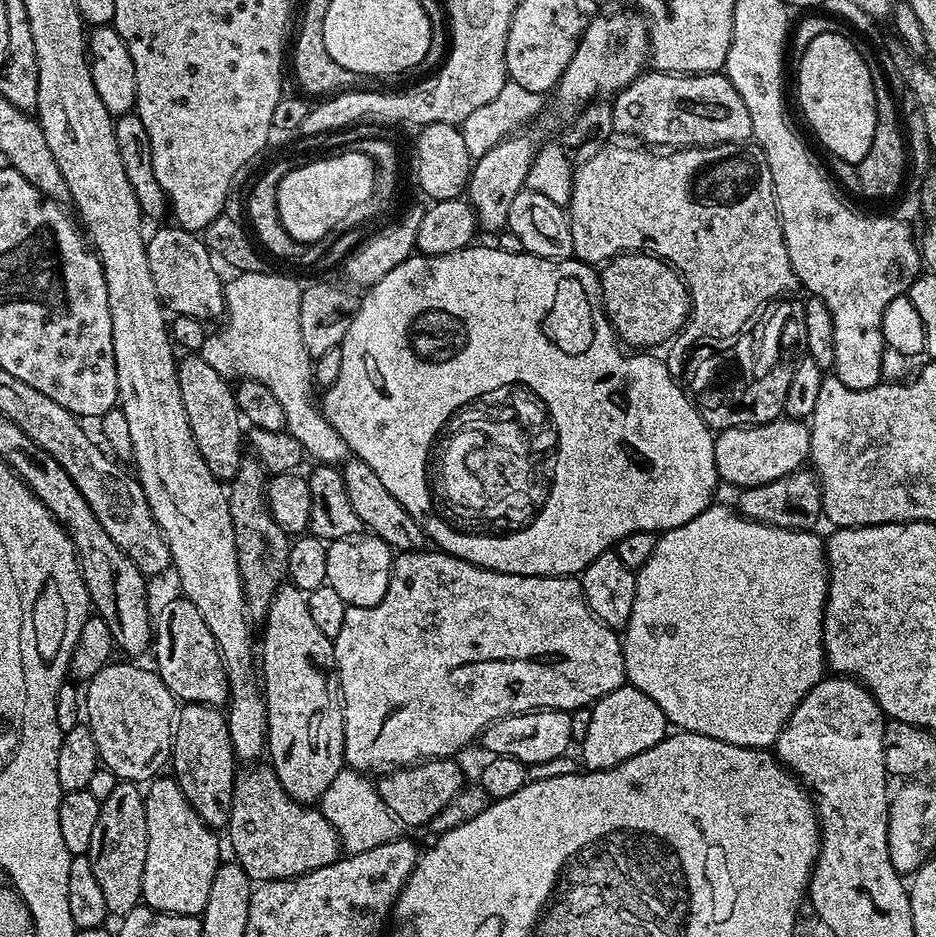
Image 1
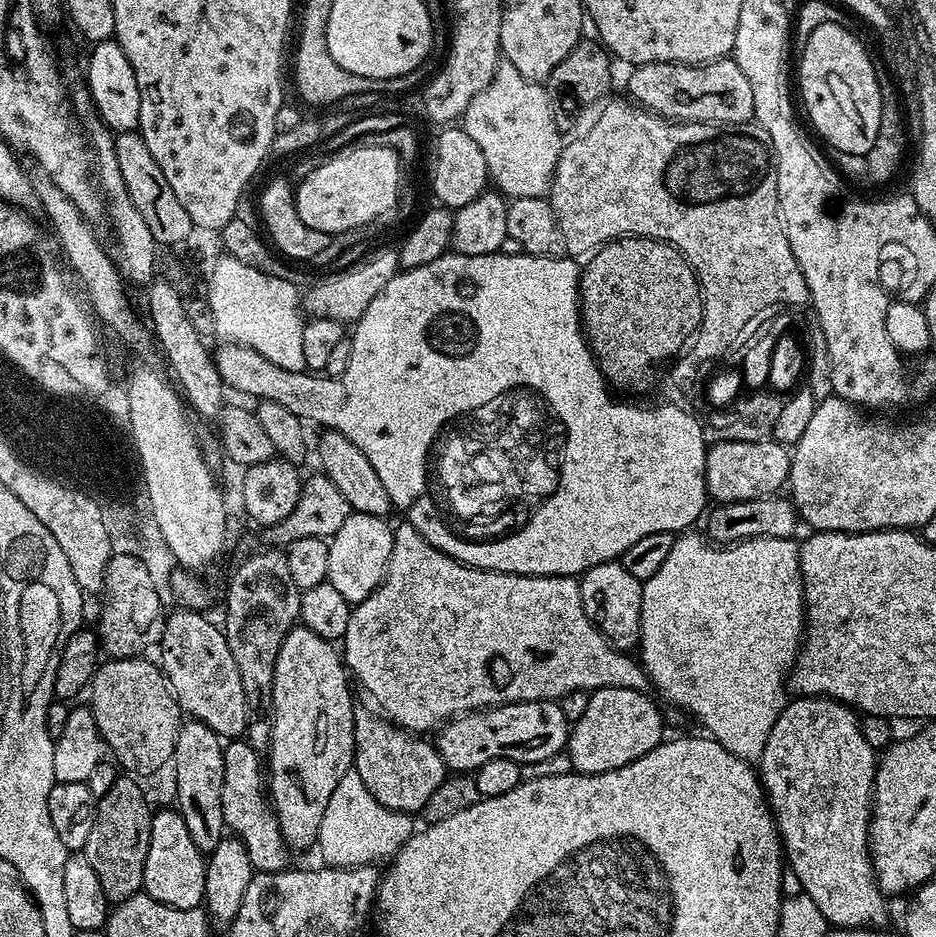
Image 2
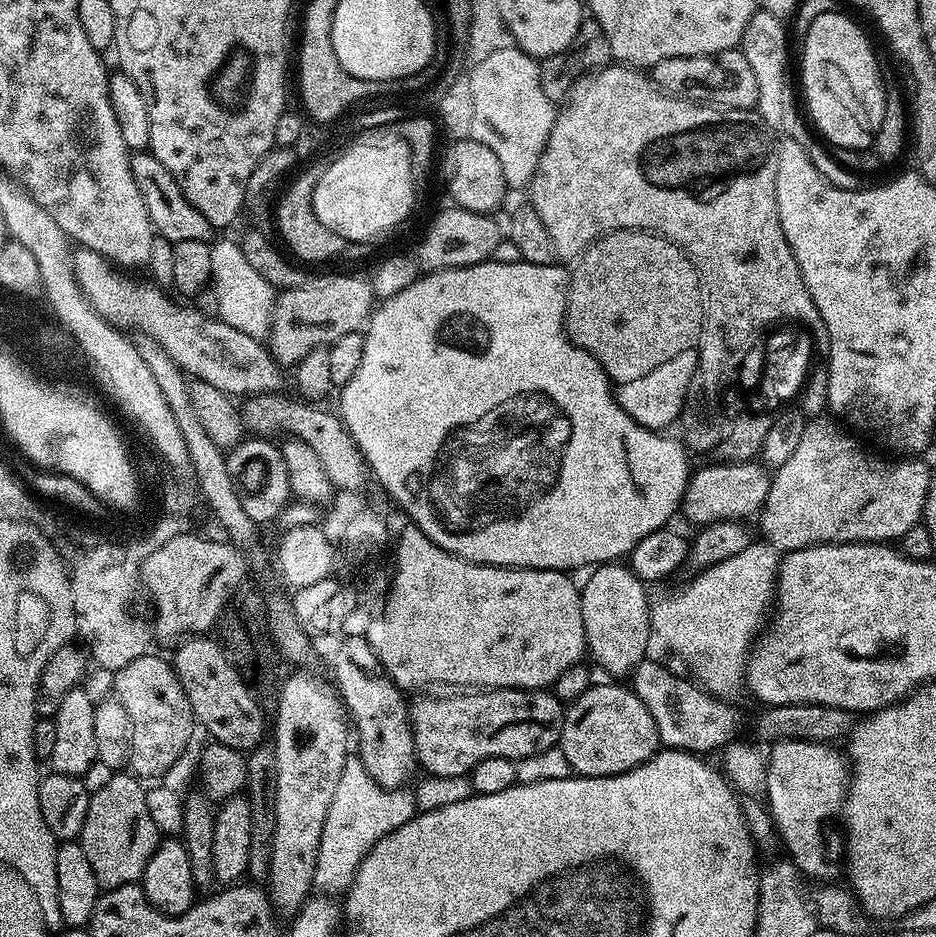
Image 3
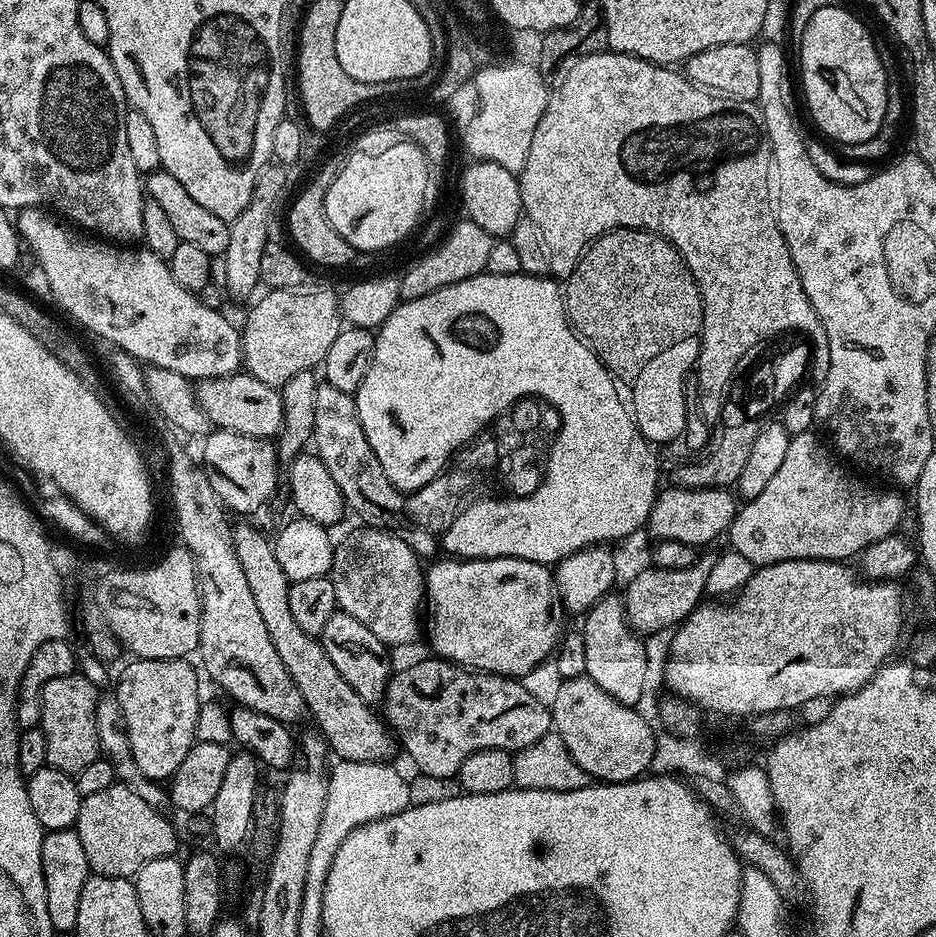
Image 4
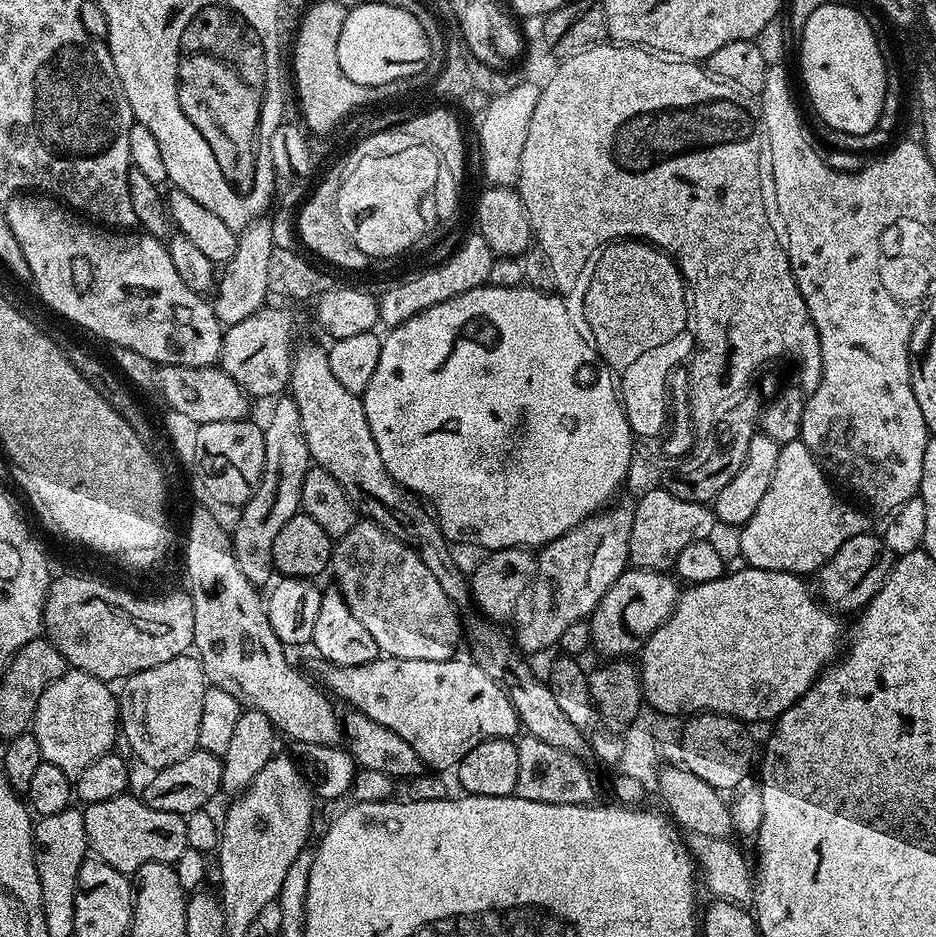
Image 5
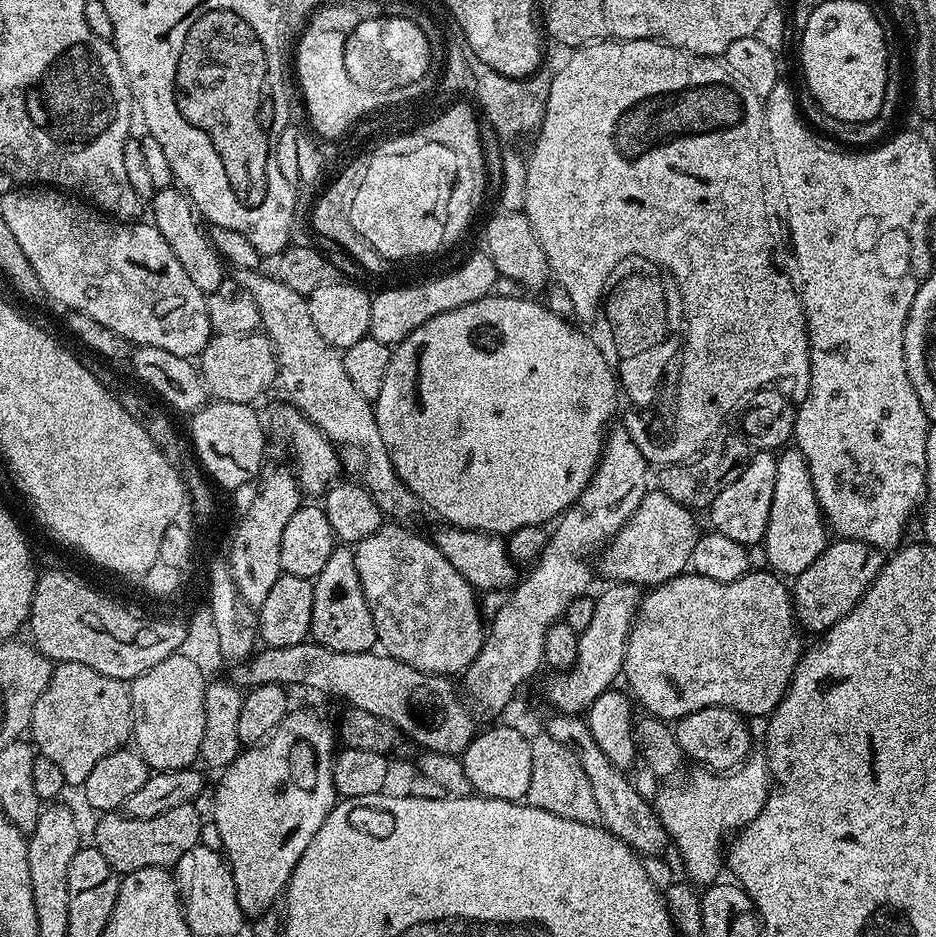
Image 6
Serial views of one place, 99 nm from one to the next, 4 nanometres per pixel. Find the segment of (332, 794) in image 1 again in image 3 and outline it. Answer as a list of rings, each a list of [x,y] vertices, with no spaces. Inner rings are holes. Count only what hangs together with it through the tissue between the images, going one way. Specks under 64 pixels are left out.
[[[359,758],[348,759],[346,766],[342,766],[342,778],[338,778],[338,790],[334,790],[334,802],[330,802],[330,814],[326,814],[326,826],[322,826],[315,887],[324,894],[347,889],[366,853],[383,836],[389,836],[417,814],[416,797],[411,791],[378,786]]]

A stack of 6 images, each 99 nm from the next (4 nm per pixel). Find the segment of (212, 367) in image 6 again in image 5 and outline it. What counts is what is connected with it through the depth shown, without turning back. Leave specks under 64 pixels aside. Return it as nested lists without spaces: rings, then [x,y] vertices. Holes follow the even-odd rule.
[[[265,306],[250,314],[250,318],[242,318],[242,322],[224,328],[218,364],[226,374],[230,374],[230,378],[234,378],[234,382],[238,382],[238,386],[242,386],[249,397],[276,398],[289,387],[292,378],[295,340],[295,314],[288,308]]]

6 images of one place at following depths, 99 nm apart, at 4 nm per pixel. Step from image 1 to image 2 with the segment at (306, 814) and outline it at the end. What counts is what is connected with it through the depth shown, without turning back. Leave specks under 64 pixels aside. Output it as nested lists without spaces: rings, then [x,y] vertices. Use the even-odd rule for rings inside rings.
[[[244,738],[229,739],[224,749],[222,814],[226,821],[227,831],[235,834],[246,845],[246,854],[250,854],[250,862],[256,872],[283,872],[289,867],[288,855],[290,855],[290,849],[282,838],[280,819],[276,816],[275,808],[266,799],[266,776],[262,771],[261,755]]]

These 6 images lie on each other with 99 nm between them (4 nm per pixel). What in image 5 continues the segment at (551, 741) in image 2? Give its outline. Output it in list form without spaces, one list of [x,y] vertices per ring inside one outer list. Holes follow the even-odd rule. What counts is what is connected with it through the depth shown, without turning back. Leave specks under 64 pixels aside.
[[[381,655],[358,666],[320,662],[317,663],[316,672],[342,699],[349,700],[355,711],[361,712],[389,730],[394,730],[399,737],[404,738],[414,748],[425,769],[452,770],[462,762],[462,758],[466,758],[466,754],[470,754],[470,750],[474,750],[474,746],[494,738],[507,740],[515,737],[522,728],[510,698],[504,693],[504,687],[494,682],[494,678],[490,678],[490,674],[486,674],[486,670],[482,670],[482,666],[478,666],[470,658],[460,659],[422,662],[418,658]]]

